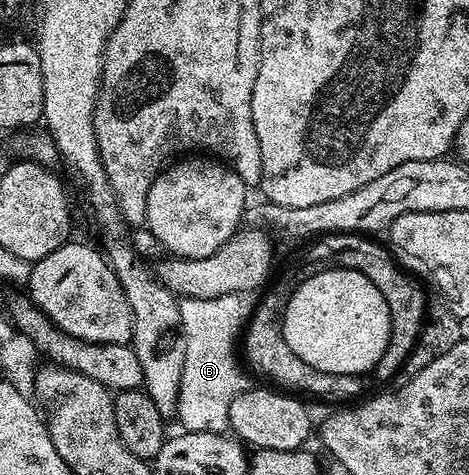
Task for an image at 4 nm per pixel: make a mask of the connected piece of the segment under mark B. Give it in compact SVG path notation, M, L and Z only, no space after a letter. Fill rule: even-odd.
M258 289L237 291L228 295L216 296L215 299L180 298L181 331L184 334L183 374L180 379L180 399L177 401L177 420L189 433L225 433L229 429L230 407L239 394L252 388L253 381L247 377L248 372L235 355L235 345L247 326L250 317L260 302Z

